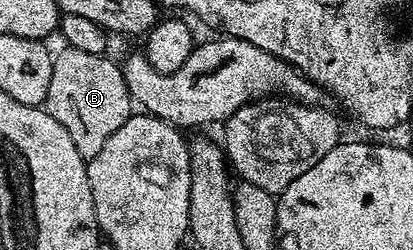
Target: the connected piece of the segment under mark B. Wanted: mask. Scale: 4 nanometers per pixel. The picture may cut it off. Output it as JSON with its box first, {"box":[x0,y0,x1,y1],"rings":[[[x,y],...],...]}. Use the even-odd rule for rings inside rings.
{"box":[45,46,133,159],"rings":[[[68,46],[62,50],[51,60],[53,73],[49,77],[45,109],[69,132],[73,145],[77,145],[77,153],[83,159],[92,159],[132,115],[133,100],[118,62],[107,59],[106,54],[81,53],[81,49]]]}

